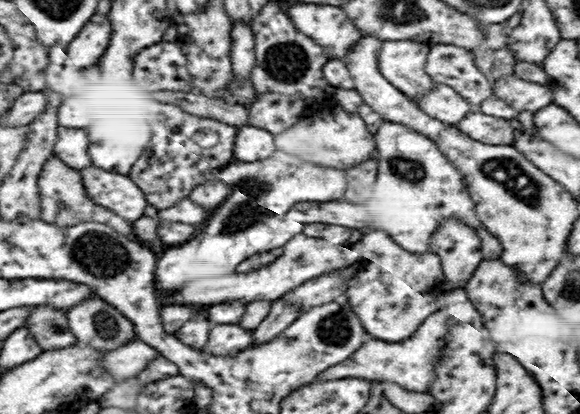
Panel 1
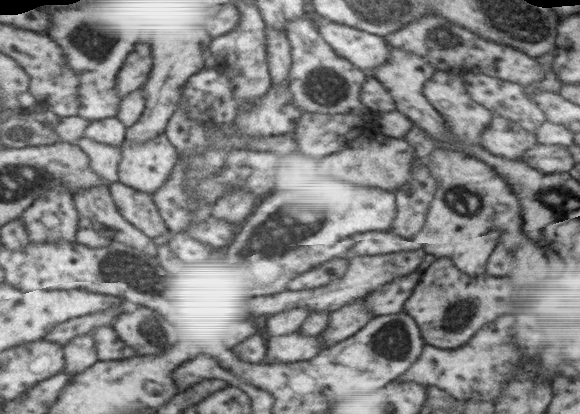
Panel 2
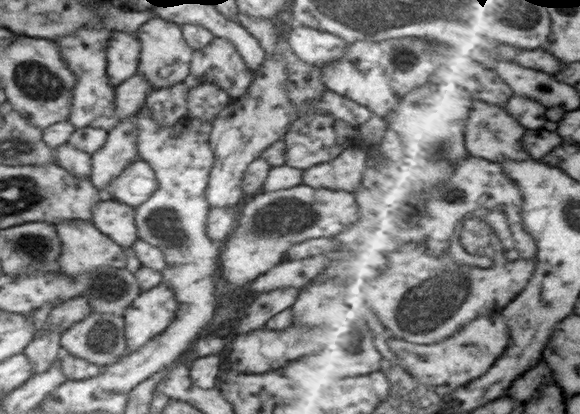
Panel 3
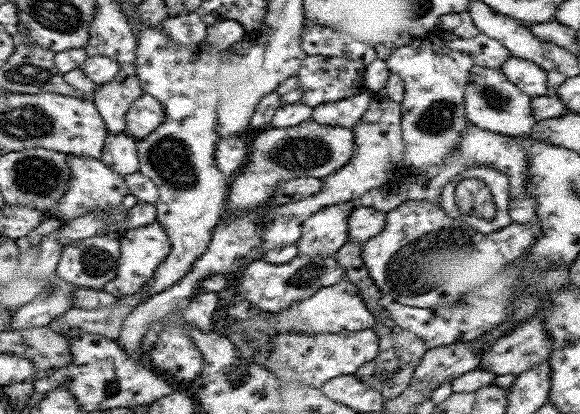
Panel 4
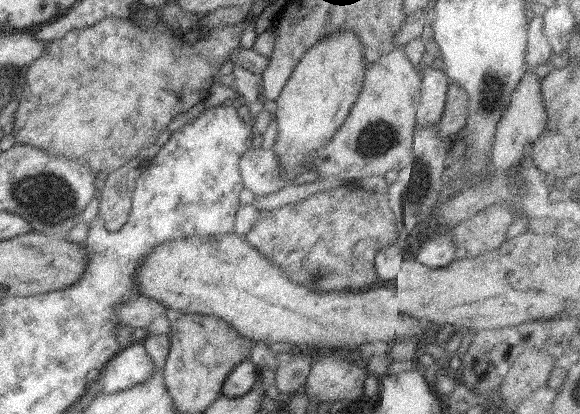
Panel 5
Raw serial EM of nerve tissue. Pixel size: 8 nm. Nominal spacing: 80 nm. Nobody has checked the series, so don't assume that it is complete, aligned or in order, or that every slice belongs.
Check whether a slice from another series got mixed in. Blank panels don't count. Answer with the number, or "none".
5

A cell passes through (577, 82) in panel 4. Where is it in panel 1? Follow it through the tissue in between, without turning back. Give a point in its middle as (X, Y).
(554, 123)

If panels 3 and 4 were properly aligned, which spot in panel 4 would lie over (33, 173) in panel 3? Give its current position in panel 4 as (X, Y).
(37, 100)

